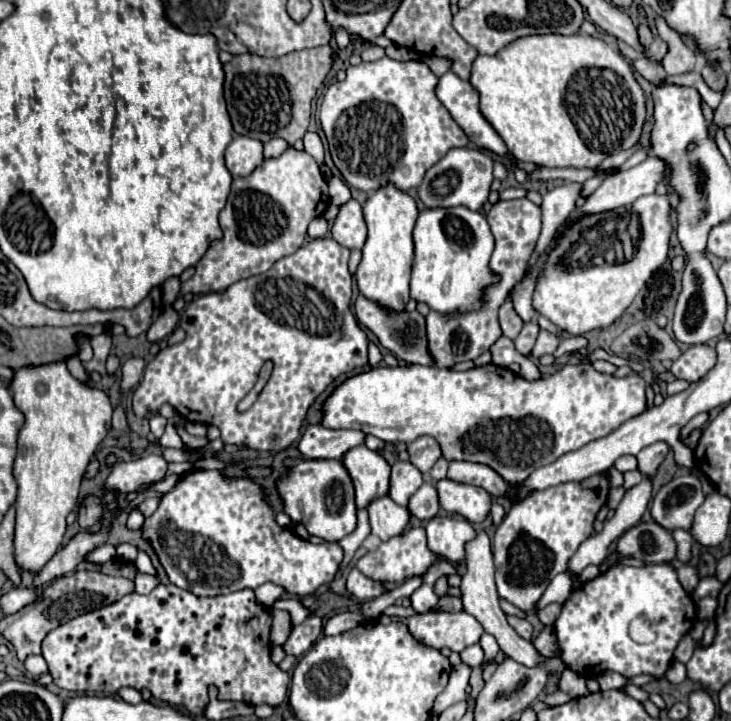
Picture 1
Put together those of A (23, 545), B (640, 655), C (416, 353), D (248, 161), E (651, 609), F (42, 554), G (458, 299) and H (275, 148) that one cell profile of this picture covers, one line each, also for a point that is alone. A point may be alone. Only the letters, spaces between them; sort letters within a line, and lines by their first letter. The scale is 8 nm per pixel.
A F
B E
C
D
G
H

